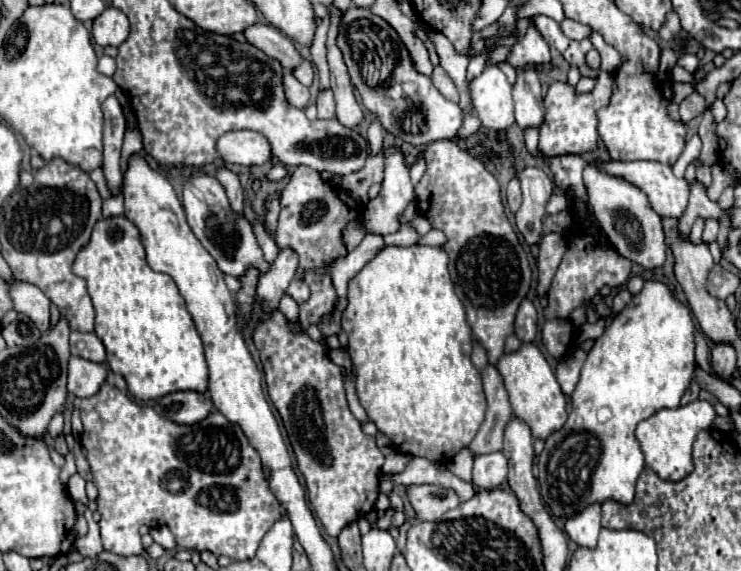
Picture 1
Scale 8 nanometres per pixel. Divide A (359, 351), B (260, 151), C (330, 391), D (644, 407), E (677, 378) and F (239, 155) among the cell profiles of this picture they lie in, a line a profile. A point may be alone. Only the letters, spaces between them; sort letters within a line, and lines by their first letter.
A
B F
C
D E

